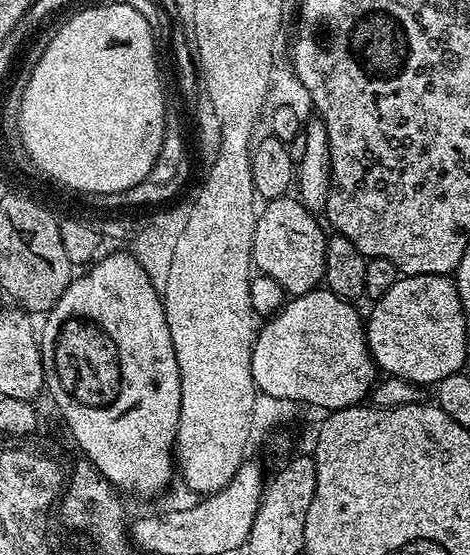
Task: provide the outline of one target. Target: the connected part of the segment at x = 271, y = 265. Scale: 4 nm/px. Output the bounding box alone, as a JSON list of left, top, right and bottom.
[252,194,328,298]

